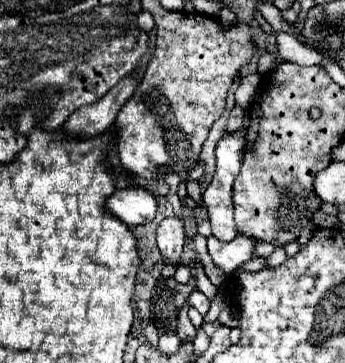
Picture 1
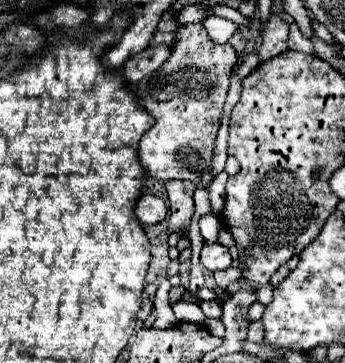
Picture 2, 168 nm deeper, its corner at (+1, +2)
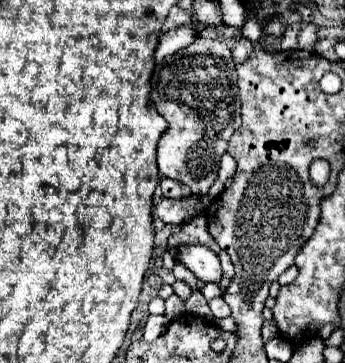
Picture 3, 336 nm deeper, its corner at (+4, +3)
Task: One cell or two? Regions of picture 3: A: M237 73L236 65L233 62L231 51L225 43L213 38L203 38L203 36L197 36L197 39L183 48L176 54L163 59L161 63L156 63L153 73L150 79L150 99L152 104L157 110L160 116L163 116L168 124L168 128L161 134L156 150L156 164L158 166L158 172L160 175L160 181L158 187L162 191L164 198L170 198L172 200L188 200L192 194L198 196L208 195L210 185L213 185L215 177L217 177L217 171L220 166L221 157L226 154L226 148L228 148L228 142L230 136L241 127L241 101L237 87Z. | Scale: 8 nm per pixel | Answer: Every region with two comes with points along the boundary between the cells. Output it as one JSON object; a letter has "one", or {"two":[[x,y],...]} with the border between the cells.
{"A":{"two":[[160,177],[166,176],[178,179],[192,193]]}}

